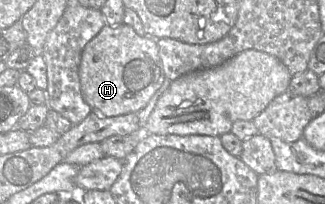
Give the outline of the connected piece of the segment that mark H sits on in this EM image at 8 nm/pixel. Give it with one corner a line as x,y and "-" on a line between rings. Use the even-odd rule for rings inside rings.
106,24
85,45
82,51
79,79
83,99
92,111
104,117
138,113
148,104
165,80
163,66
158,54
158,43
154,38
138,35
129,25
109,26

